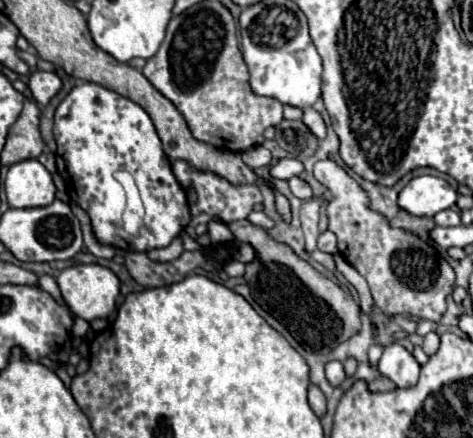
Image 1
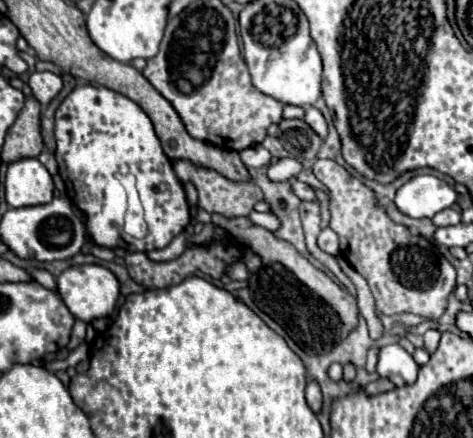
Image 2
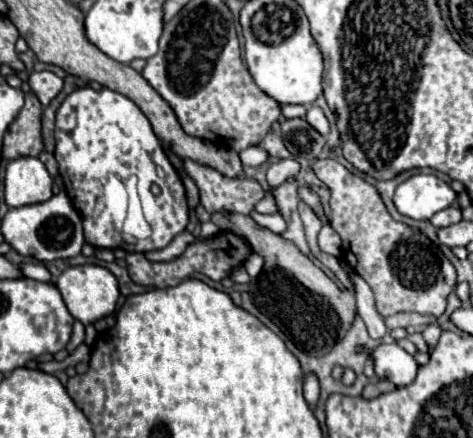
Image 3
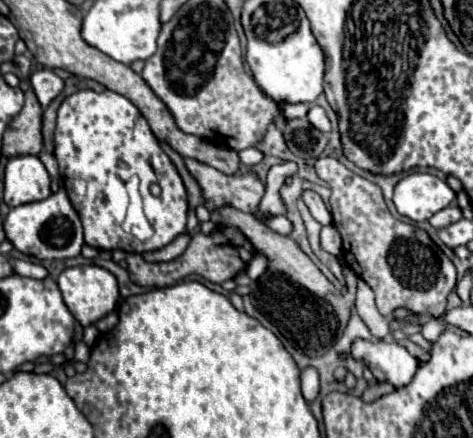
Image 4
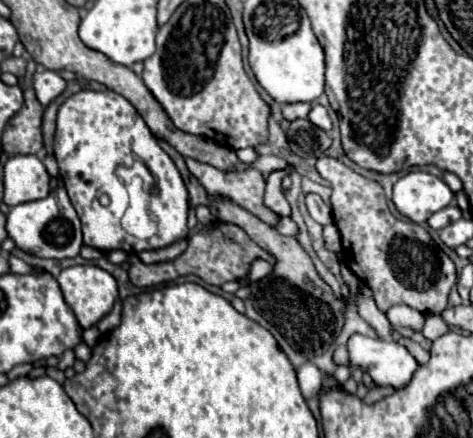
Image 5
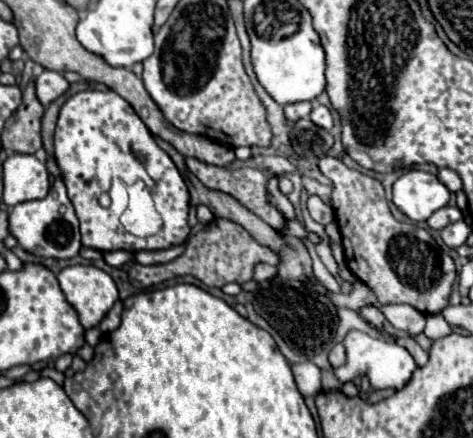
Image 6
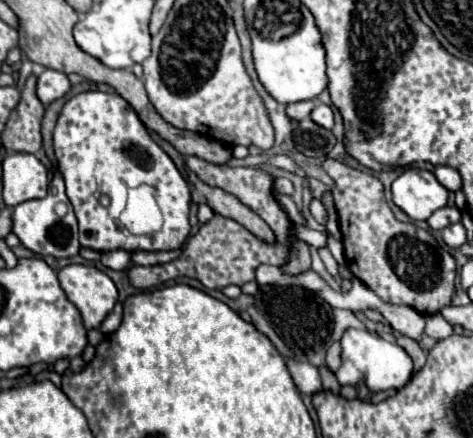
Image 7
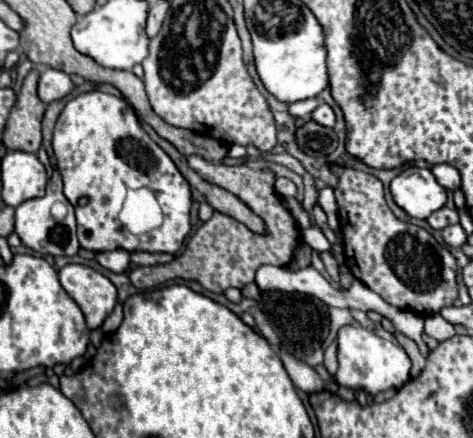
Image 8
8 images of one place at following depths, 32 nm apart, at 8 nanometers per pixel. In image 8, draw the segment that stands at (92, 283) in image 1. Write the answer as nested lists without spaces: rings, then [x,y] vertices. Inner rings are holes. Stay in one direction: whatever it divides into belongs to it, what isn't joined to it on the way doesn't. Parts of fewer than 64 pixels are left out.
[[[82,264],[64,266],[58,278],[68,296],[80,306],[88,330],[100,328],[116,304],[116,286],[98,270]]]

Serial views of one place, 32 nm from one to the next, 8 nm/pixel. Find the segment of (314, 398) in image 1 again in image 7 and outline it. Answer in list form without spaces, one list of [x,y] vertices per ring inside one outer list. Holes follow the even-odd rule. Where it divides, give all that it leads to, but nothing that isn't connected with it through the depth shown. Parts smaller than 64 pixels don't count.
[[[286,358],[286,364],[288,364],[288,370],[294,378],[294,384],[296,388],[302,392],[302,394],[316,394],[322,390],[322,382],[320,382],[320,372],[314,364],[310,362],[294,362],[290,358]]]

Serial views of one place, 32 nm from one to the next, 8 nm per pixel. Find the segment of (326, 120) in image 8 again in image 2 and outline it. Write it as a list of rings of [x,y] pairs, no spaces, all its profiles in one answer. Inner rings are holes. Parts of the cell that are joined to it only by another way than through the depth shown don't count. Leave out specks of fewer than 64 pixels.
[[[310,106],[310,108],[306,108],[306,114],[304,114],[304,122],[320,136],[320,138],[326,138],[326,134],[328,134],[328,126],[326,126],[326,120],[324,120],[324,116],[314,108],[314,106]]]

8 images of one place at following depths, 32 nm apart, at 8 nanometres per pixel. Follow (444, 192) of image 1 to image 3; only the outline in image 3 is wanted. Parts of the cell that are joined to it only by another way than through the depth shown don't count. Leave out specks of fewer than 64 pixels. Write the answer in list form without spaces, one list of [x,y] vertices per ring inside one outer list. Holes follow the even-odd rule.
[[[432,174],[410,176],[396,188],[394,204],[400,214],[414,220],[430,220],[436,212],[452,206],[456,192]]]

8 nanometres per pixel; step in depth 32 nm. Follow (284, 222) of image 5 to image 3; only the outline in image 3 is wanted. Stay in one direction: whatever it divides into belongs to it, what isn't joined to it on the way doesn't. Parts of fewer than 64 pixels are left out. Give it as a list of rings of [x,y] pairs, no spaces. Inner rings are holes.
[[[252,212],[250,216],[252,216],[252,220],[254,220],[256,224],[260,224],[260,226],[264,226],[264,228],[276,232],[276,234],[282,232],[284,226],[286,226],[280,214],[260,214],[260,212]]]

